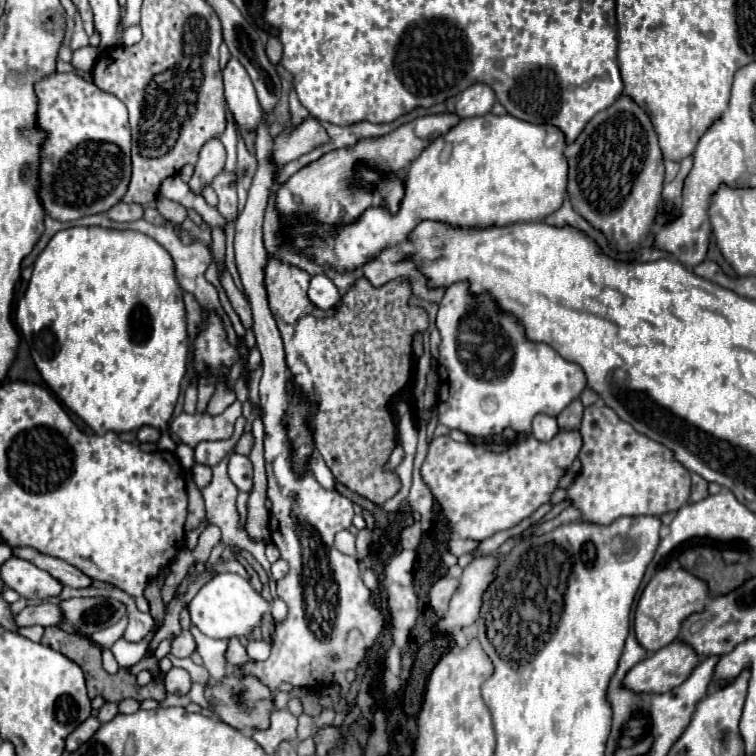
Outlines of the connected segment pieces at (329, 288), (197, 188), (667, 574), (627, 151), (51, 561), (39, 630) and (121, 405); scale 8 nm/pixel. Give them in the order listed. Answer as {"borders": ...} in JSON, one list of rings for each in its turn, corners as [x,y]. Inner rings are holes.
{"borders":[[[[312,275],[308,297],[316,307],[330,309],[340,299],[340,293],[326,275]]],[[[212,139],[208,141],[202,151],[200,151],[200,159],[195,165],[194,175],[188,183],[190,191],[196,193],[196,195],[202,195],[202,189],[206,185],[212,183],[212,179],[222,173],[224,169],[224,161],[226,161],[226,151],[220,143],[220,139]]],[[[684,569],[658,571],[652,577],[652,581],[646,585],[646,589],[642,591],[636,611],[634,611],[636,613],[634,615],[634,631],[636,631],[638,643],[648,653],[654,653],[654,651],[666,647],[668,643],[672,643],[678,637],[682,619],[686,619],[694,611],[704,609],[706,601],[708,601],[708,587],[704,581],[696,579],[694,575],[690,575]]],[[[620,95],[610,107],[596,113],[588,121],[578,139],[566,147],[564,155],[570,165],[568,197],[572,201],[572,207],[608,237],[614,251],[634,249],[652,227],[664,181],[664,157],[658,147],[658,135],[648,113],[628,95]]],[[[30,547],[14,549],[14,555],[32,561],[36,567],[48,571],[48,573],[50,573],[54,579],[58,579],[62,585],[68,585],[68,587],[74,587],[74,589],[90,587],[90,585],[92,585],[92,579],[90,579],[88,575],[84,575],[80,569],[72,567],[70,563],[66,563],[66,561],[62,561],[62,559],[42,555],[42,553],[38,553],[36,549],[30,549]]],[[[40,625],[22,627],[18,630],[18,633],[34,642],[40,642],[44,634],[44,628]]],[[[72,227],[72,229],[58,231],[50,239],[50,243],[42,251],[42,255],[38,255],[38,259],[34,263],[32,279],[28,283],[25,295],[18,301],[15,314],[16,325],[22,331],[28,345],[30,345],[30,355],[32,355],[32,359],[36,363],[36,369],[40,371],[44,383],[54,392],[56,397],[62,399],[62,403],[70,411],[74,411],[80,419],[84,419],[84,423],[88,427],[92,427],[94,433],[98,433],[98,435],[104,435],[108,431],[122,433],[122,431],[140,429],[142,425],[150,425],[150,427],[158,429],[161,433],[157,443],[158,448],[170,452],[175,451],[177,445],[169,435],[168,421],[172,417],[176,399],[180,395],[180,385],[182,385],[182,379],[186,375],[188,331],[186,331],[186,309],[184,309],[182,289],[178,287],[176,277],[174,277],[172,257],[168,257],[168,253],[164,253],[164,247],[160,243],[152,241],[152,237],[148,237],[144,233],[100,229],[100,227]]]]}

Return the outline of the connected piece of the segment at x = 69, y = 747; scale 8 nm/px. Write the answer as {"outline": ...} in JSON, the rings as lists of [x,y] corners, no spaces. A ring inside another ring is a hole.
{"outline":[[[88,717],[82,725],[78,725],[70,735],[68,735],[68,741],[66,741],[66,751],[76,751],[84,741],[88,741],[100,727],[100,721],[98,717]]]}

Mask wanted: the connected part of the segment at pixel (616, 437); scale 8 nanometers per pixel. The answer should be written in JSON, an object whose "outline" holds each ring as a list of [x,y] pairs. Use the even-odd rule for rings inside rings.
{"outline":[[[606,405],[586,407],[580,433],[584,437],[580,451],[582,471],[568,489],[568,497],[584,513],[584,521],[608,525],[624,515],[660,517],[688,501],[690,471],[674,461],[670,449],[636,433]]]}

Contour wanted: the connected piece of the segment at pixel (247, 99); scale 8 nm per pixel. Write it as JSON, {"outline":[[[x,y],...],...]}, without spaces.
{"outline":[[[230,57],[228,65],[222,69],[222,77],[224,77],[226,101],[230,111],[234,113],[236,123],[240,125],[240,131],[256,129],[256,125],[264,119],[264,113],[258,105],[254,85],[244,65],[236,57]]]}

